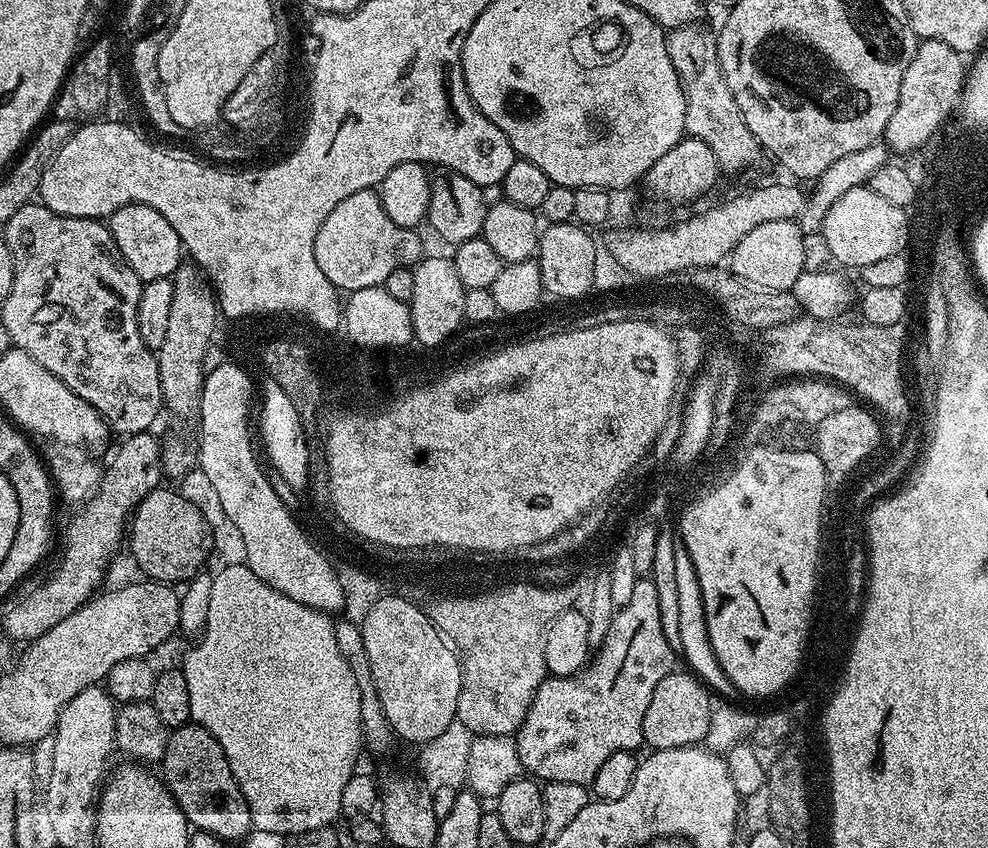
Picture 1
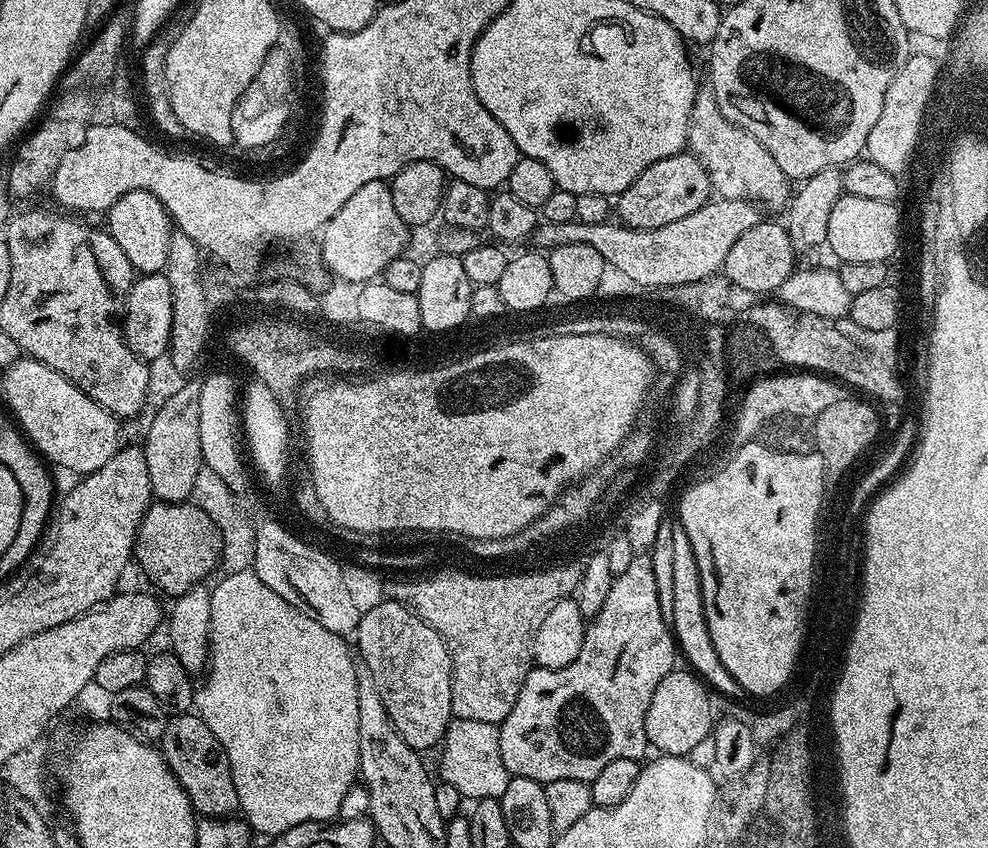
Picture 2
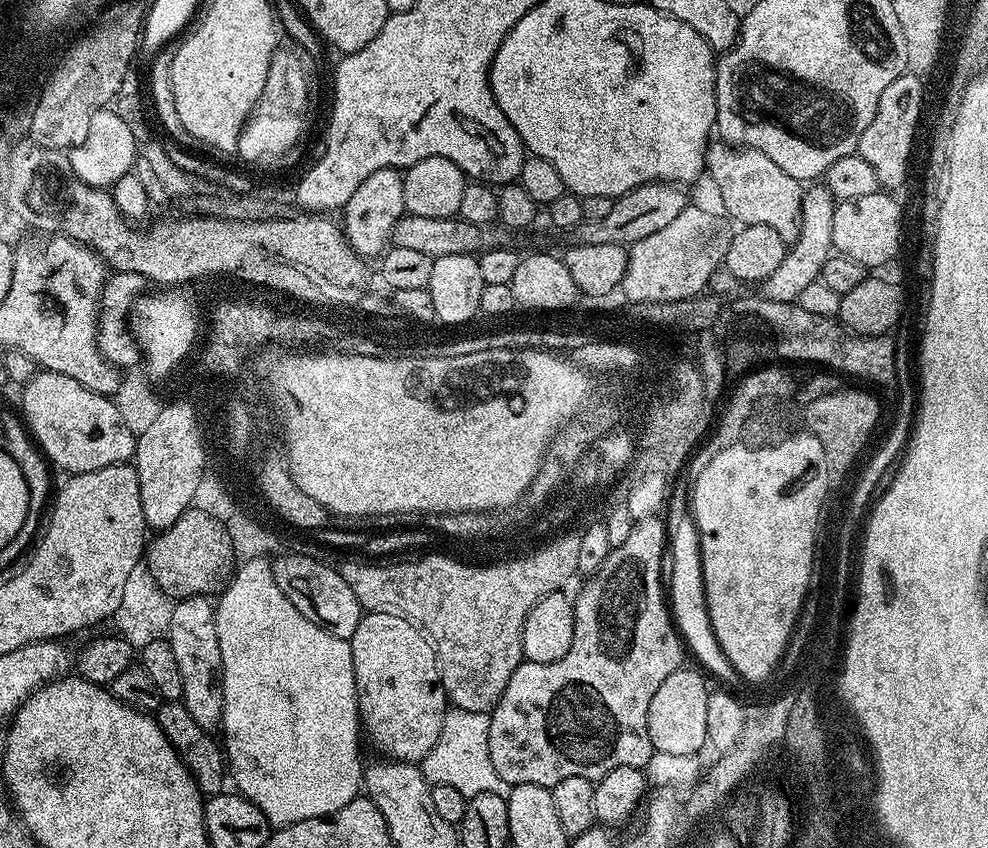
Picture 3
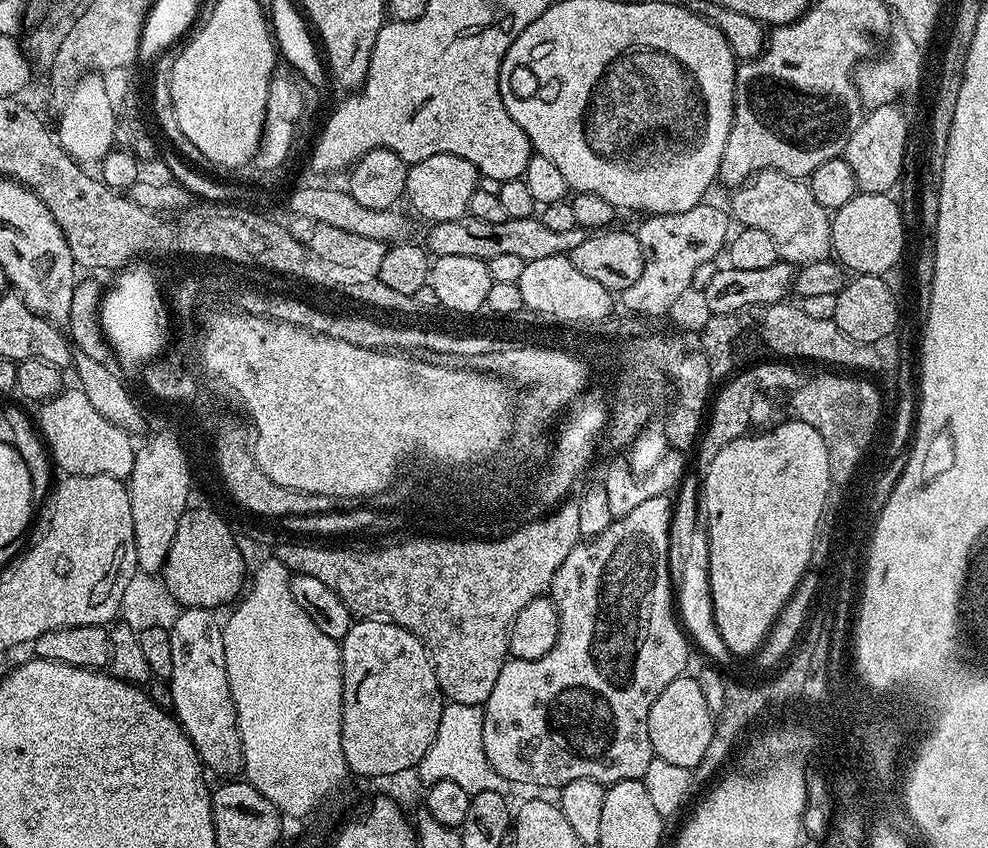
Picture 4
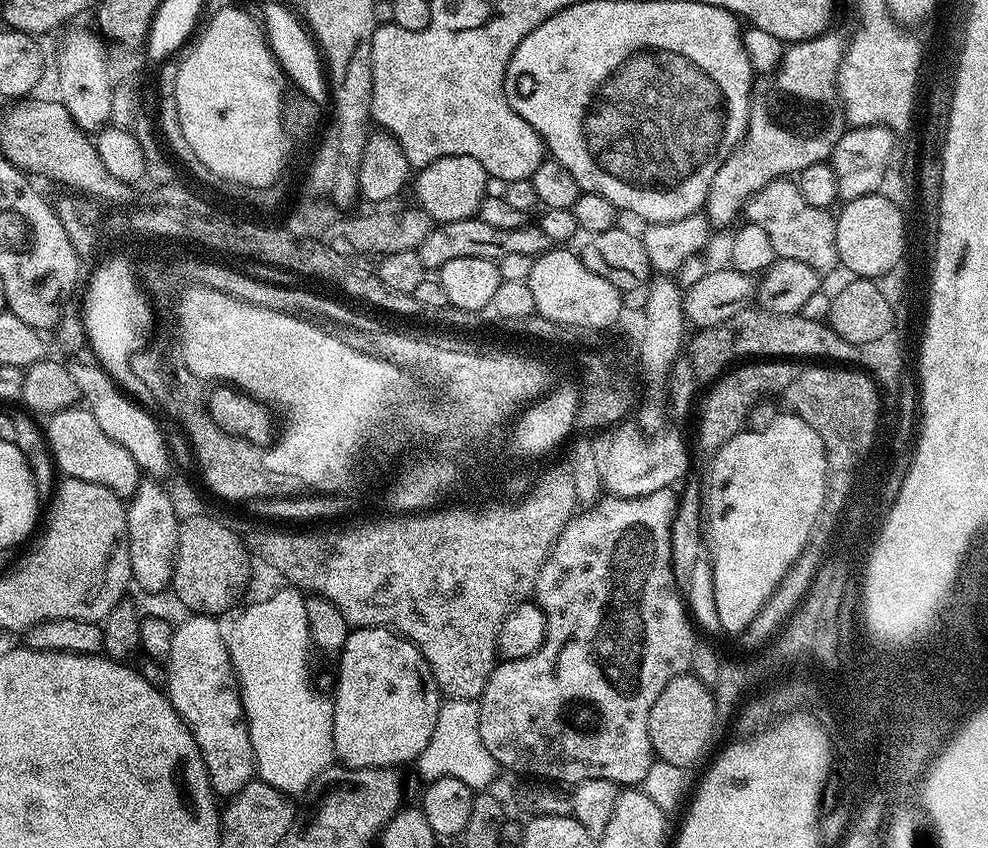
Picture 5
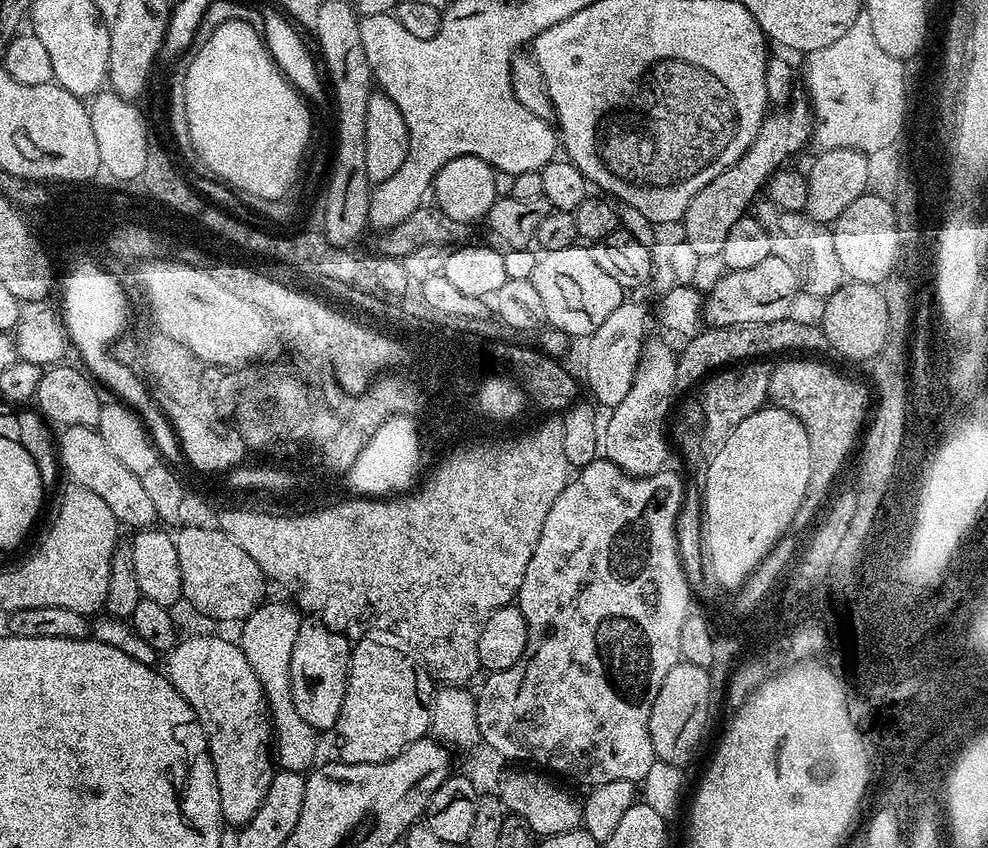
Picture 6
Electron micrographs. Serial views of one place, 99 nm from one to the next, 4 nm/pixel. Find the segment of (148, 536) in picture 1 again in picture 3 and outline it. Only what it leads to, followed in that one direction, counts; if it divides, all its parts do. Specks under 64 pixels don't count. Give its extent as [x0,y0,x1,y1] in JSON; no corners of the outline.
[146,506,234,601]

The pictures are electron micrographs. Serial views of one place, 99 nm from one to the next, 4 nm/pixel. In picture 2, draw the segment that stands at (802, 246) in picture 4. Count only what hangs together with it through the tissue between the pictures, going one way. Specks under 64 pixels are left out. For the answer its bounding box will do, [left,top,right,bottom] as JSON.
[687,86,790,209]

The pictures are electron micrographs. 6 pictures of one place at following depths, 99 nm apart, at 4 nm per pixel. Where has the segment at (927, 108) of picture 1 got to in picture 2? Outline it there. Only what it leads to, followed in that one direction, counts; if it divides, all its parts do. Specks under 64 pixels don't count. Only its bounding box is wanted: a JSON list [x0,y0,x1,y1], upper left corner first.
[866,54,940,170]

